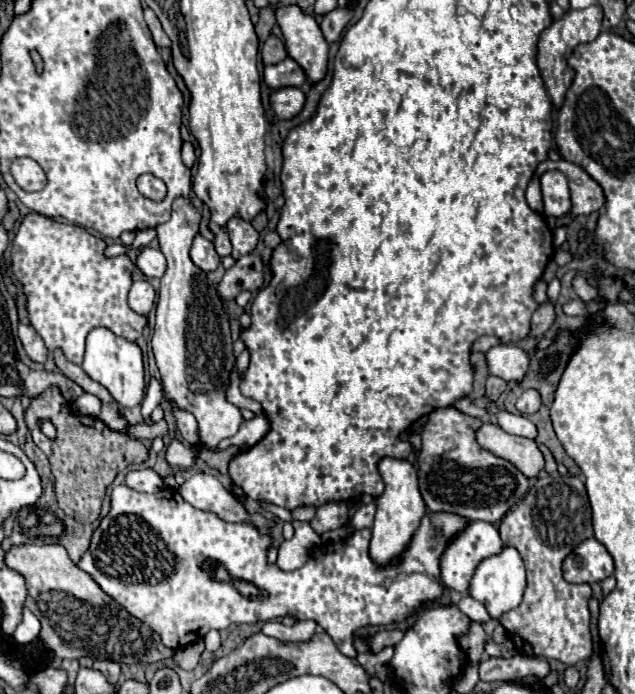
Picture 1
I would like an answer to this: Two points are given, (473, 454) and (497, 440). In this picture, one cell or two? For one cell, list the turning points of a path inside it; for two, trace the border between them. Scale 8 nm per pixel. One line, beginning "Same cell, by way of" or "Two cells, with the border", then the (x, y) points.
Two cells, with the border (483, 423), (476, 430), (476, 442), (484, 450), (494, 454), (494, 456), (514, 464), (531, 481)

